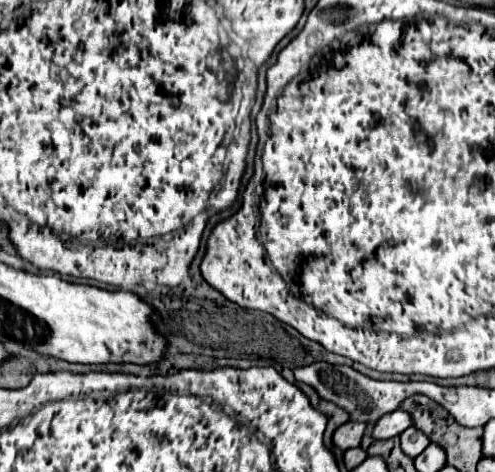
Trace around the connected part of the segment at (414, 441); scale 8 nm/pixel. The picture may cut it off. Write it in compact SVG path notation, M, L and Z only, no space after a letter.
M409 426L403 434L401 434L401 448L405 450L405 454L407 456L417 456L417 454L421 454L423 452L423 448L425 446L429 446L429 438L427 438L427 434L425 432L421 432L419 428L415 428L415 426Z

